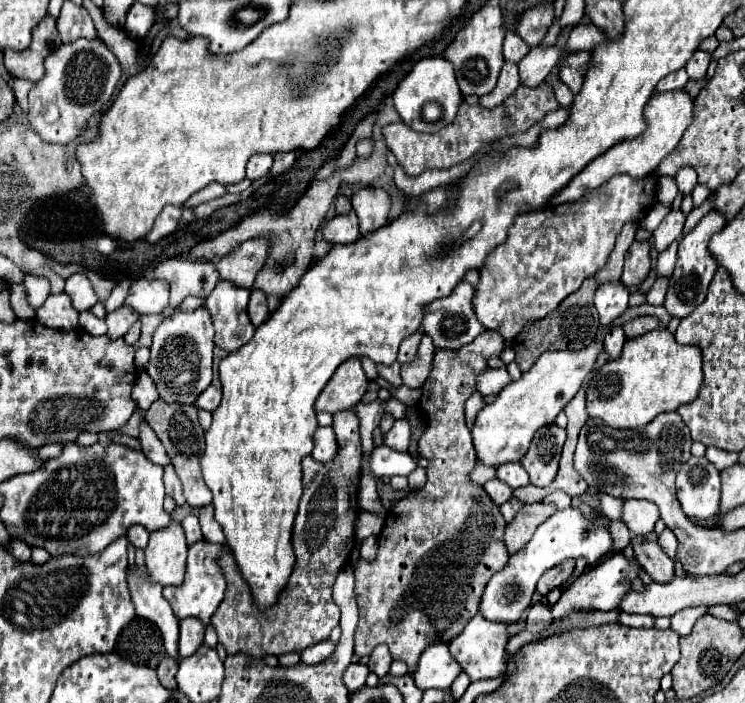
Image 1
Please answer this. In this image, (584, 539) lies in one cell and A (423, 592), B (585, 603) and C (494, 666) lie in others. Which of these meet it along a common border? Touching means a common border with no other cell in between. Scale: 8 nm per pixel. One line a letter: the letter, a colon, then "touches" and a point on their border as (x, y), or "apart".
A: touches (488, 581)
B: touches (600, 561)
C: touches (491, 620)

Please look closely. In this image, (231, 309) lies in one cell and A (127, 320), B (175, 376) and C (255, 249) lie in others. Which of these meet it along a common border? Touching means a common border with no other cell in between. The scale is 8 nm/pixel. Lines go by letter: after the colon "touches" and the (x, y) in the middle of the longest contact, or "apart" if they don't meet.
A: apart
B: touches (212, 324)
C: touches (236, 283)

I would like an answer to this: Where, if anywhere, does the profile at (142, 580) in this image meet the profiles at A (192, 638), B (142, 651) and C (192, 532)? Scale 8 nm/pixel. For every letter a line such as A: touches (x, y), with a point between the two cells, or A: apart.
A: touches (178, 640)
B: touches (157, 629)
C: apart

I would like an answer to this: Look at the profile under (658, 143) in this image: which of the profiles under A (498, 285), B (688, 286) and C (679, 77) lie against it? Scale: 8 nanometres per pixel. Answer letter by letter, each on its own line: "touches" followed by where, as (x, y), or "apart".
A: touches (600, 186)
B: apart
C: touches (669, 90)

